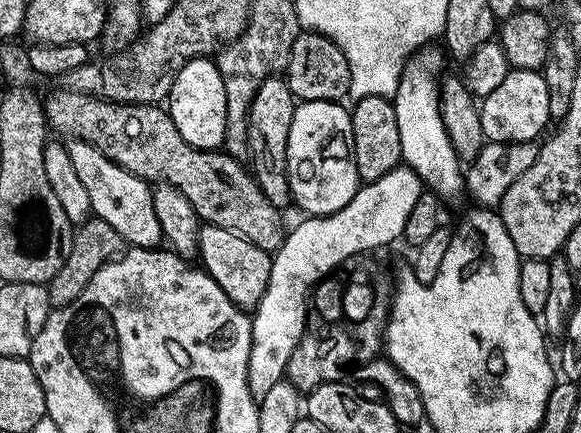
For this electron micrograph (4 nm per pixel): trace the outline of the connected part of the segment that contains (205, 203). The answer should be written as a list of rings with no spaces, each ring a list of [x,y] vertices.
[[[60,87],[51,98],[46,99],[45,112],[48,126],[54,132],[56,129],[60,133],[56,133],[60,138],[89,143],[97,147],[97,151],[113,159],[113,163],[125,167],[142,181],[171,185],[177,191],[181,191],[181,195],[185,195],[185,199],[193,203],[200,222],[225,227],[225,231],[233,231],[249,239],[249,243],[261,247],[261,251],[269,254],[274,254],[275,250],[281,247],[285,236],[284,214],[276,209],[273,203],[269,203],[269,199],[265,199],[265,195],[259,190],[259,184],[245,168],[244,162],[226,151],[198,149],[185,143],[185,139],[181,139],[181,131],[173,127],[173,119],[166,108],[158,104],[125,105],[118,101],[105,101],[101,97],[90,97],[88,93],[78,93]]]

